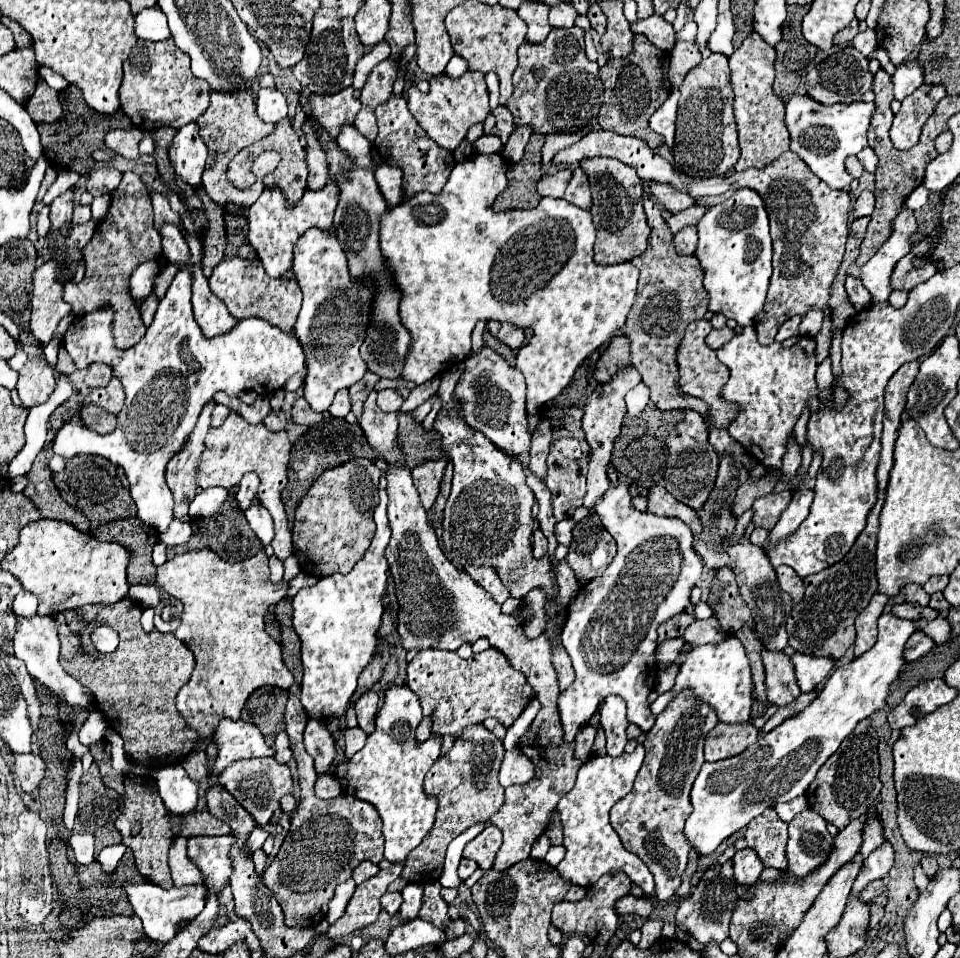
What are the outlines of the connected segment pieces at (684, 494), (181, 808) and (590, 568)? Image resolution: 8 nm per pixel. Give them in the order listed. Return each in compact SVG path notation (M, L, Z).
M685 411L685 419L675 425L675 429L665 439L667 445L667 467L665 467L665 489L683 505L691 509L701 509L707 501L717 473L717 453L707 443L707 425L705 419L695 411Z
M165 765L161 769L155 771L155 781L157 781L157 791L159 797L163 799L165 807L175 813L175 815L183 815L183 813L191 813L197 805L197 789L199 785L189 779L189 775L185 773L183 767L177 765Z
M597 513L581 519L573 529L573 541L565 561L581 583L599 577L615 557L615 539L607 533Z

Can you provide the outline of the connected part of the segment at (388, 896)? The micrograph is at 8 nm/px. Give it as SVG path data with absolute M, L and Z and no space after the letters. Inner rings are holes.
M385 893L383 897L381 897L381 907L389 913L389 915L395 915L397 911L399 911L399 907L401 907L401 893Z

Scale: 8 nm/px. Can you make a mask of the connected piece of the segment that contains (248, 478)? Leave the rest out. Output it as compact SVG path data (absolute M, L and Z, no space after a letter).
M247 473L241 483L239 483L239 489L237 489L237 503L239 503L239 509L241 511L247 511L249 505L255 501L257 497L257 487L259 487L259 477L255 473Z

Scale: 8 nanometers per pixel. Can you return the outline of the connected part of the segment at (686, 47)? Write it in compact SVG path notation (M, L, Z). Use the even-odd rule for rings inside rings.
M694 41L679 43L671 51L671 65L669 65L669 81L673 87L679 87L683 83L683 77L687 71L691 71L695 65L702 61L702 55Z

